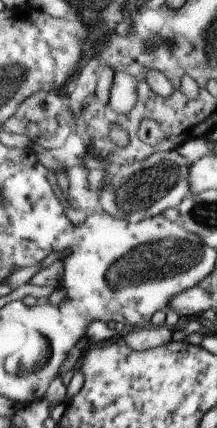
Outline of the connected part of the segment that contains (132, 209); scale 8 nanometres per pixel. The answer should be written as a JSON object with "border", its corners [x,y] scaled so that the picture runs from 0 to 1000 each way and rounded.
{"border":[[[811,348],[719,353],[659,376],[544,388],[498,409],[493,425],[452,446],[461,486],[512,507],[599,519],[742,502],[779,486],[816,488],[876,456],[876,390],[862,371],[829,364]]]}

